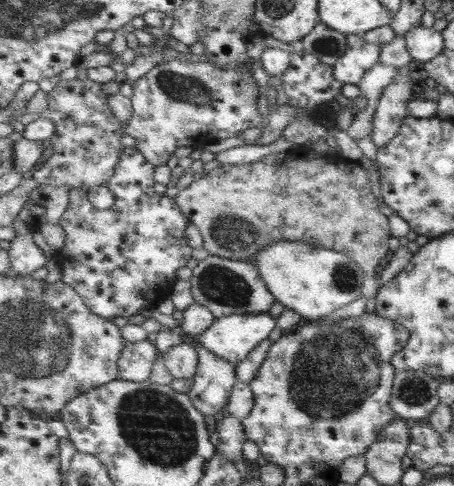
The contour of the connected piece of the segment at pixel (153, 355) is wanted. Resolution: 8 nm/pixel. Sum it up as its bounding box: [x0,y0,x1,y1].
[119,338,161,382]

